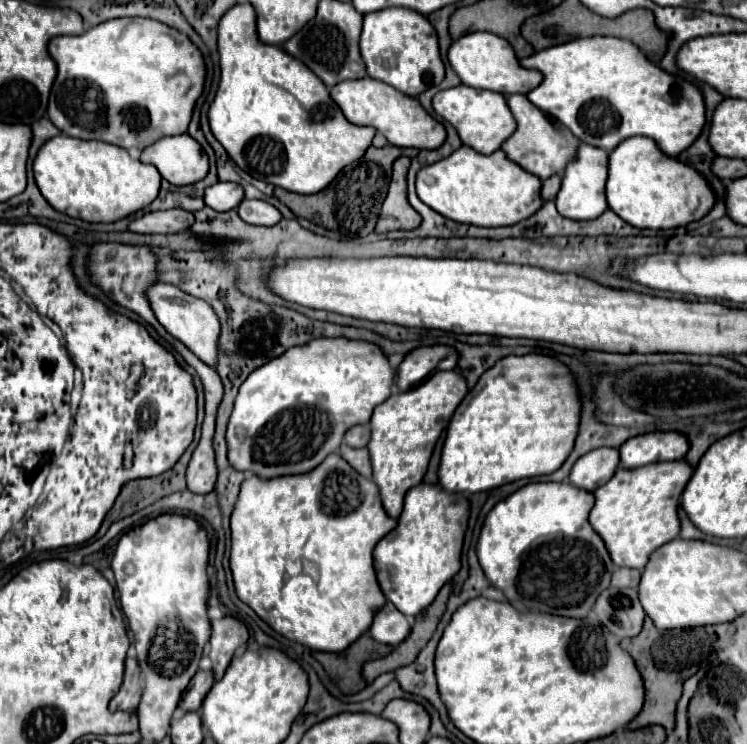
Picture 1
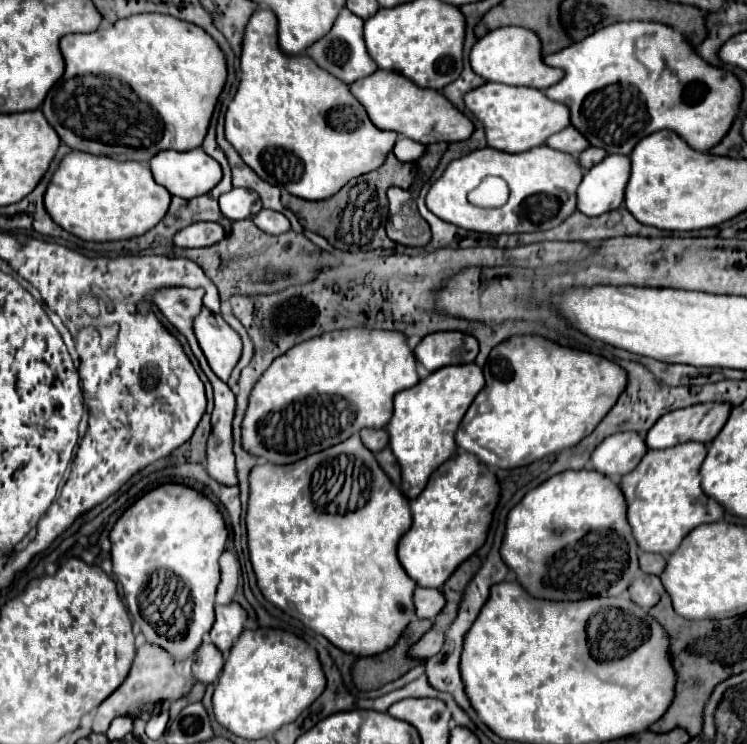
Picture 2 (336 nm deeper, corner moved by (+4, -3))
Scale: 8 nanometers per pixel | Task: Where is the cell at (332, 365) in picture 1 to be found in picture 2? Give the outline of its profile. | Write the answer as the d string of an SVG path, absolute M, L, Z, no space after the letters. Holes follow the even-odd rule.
M341 329L299 343L275 359L255 383L241 423L241 445L247 453L273 465L289 465L349 439L363 427L381 429L393 415L393 395L419 381L415 367L415 355L399 331Z

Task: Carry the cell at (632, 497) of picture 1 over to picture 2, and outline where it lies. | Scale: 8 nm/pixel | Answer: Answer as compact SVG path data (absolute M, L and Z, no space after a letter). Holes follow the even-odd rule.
M683 443L663 451L647 451L641 463L621 477L619 487L627 503L627 523L639 543L639 551L667 557L691 529L721 521L723 507L707 499L701 491L699 467L705 453L707 449L703 443Z

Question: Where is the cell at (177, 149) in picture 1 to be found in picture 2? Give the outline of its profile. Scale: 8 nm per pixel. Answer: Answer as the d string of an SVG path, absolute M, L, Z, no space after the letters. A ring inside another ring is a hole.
M191 149L191 151L183 151L183 153L163 151L163 153L157 153L149 161L149 165L151 165L153 179L159 185L163 185L171 195L177 195L183 199L193 199L193 197L205 195L221 181L221 175L223 175L221 165L213 157L209 157L203 149Z

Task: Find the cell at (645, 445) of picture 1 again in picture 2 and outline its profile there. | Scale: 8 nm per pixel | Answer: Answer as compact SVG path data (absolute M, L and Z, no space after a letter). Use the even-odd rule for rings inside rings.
M699 403L679 411L671 411L663 415L655 423L655 427L651 427L651 431L645 437L645 443L649 449L669 449L687 441L699 441L703 445L709 445L715 439L715 435L721 431L721 427L725 425L729 411L731 411L731 405L727 403Z

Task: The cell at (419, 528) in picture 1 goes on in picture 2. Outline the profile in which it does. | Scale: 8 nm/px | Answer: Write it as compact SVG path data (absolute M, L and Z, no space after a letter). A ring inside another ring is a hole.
M465 451L445 461L429 477L423 493L411 501L413 525L401 537L397 549L405 573L419 587L441 587L449 575L485 543L497 501L499 485L489 467L481 465Z

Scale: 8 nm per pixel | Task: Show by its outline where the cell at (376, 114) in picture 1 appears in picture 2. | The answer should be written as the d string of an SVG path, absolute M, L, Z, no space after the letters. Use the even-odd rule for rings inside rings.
M377 69L367 79L359 79L351 83L349 89L355 95L355 99L359 99L359 103L365 107L375 127L401 133L417 143L423 145L437 141L453 143L453 141L469 139L473 133L473 123L463 113L459 113L439 91L421 89L399 73Z

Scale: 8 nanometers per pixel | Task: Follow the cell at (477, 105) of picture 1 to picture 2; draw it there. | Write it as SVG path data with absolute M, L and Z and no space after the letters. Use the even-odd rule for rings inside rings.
M483 83L465 95L465 107L483 123L487 145L505 153L521 153L535 145L543 145L549 135L569 125L569 109L531 87Z

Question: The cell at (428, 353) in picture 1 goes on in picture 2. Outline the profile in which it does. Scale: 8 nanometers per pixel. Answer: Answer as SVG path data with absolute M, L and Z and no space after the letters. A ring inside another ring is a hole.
M443 331L427 335L415 347L415 359L429 371L437 371L447 365L473 363L477 357L477 339L459 331Z

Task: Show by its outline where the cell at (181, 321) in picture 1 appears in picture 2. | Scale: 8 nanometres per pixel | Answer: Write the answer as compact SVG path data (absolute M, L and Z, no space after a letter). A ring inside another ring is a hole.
M201 307L195 317L195 335L213 373L221 381L227 381L241 357L239 335L223 321L221 315L211 313L207 307Z

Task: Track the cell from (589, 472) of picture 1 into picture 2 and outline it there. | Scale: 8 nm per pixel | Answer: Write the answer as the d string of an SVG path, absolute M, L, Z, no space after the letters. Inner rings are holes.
M615 433L607 437L591 455L591 467L609 479L619 481L637 467L647 453L643 437L635 433Z

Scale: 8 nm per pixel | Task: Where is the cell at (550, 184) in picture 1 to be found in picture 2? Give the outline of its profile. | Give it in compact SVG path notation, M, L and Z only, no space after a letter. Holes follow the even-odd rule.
M589 147L587 151L579 153L577 161L579 161L579 165L583 167L583 171L587 171L587 169L591 169L593 165L597 165L605 155L607 155L607 153L601 151L601 149L597 149L597 147Z

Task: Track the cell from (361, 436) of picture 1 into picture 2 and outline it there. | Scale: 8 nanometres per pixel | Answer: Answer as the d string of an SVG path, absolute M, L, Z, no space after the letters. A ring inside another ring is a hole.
M363 429L363 431L359 431L359 435L363 439L363 445L373 453L377 453L389 445L389 435L385 429Z

